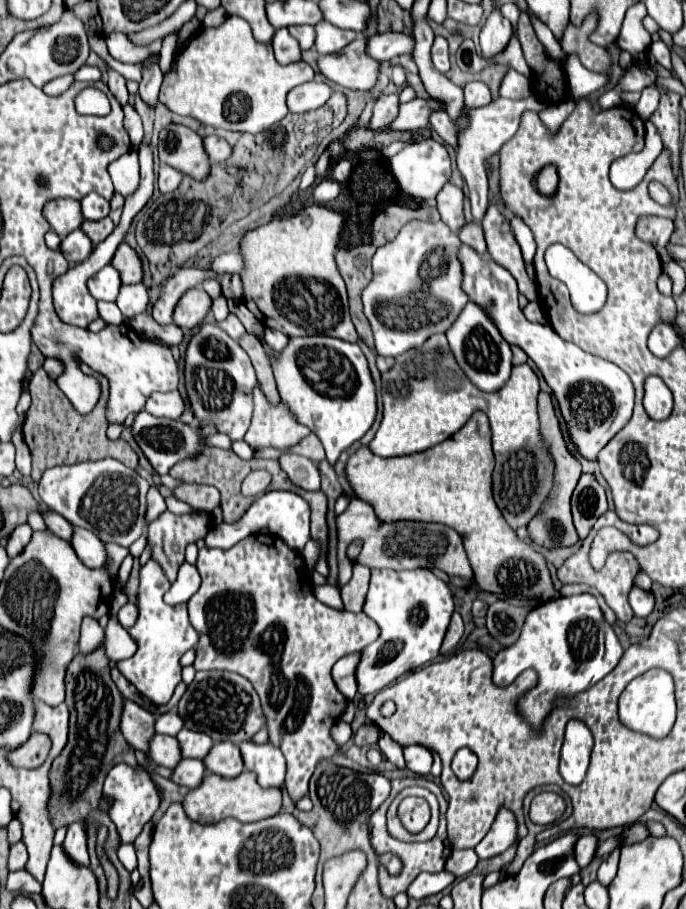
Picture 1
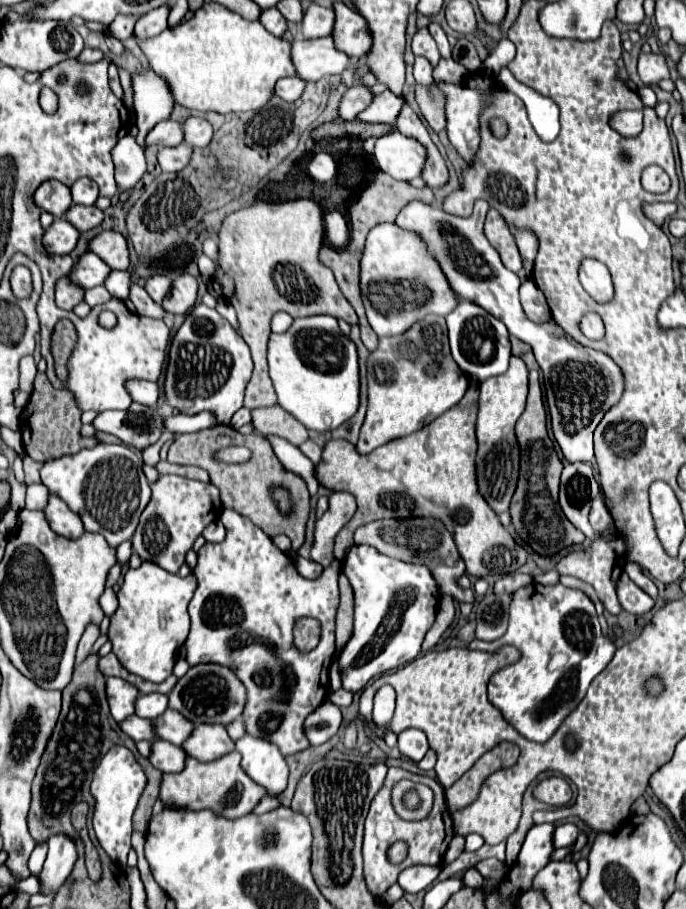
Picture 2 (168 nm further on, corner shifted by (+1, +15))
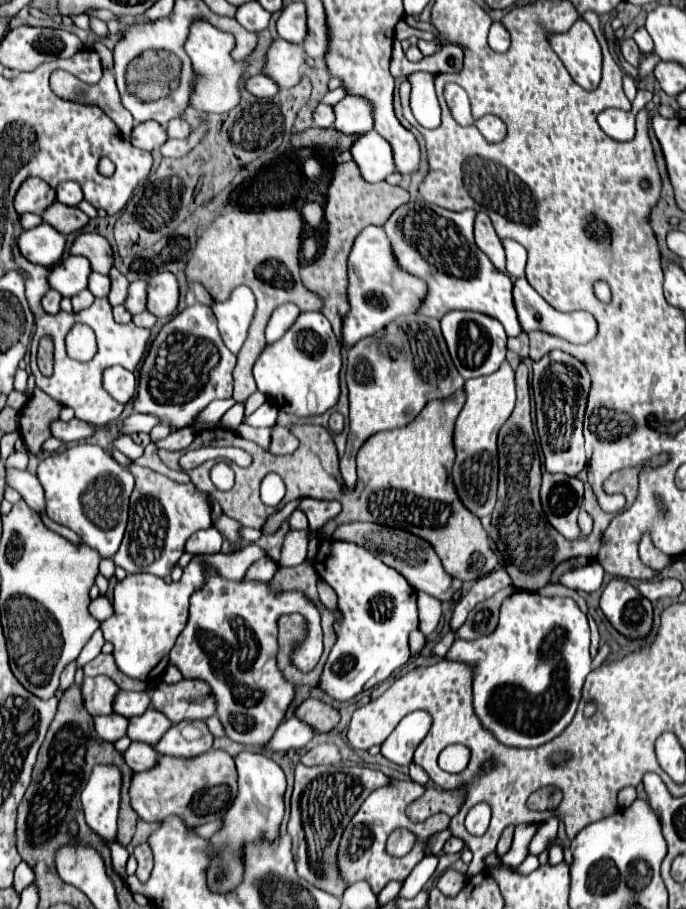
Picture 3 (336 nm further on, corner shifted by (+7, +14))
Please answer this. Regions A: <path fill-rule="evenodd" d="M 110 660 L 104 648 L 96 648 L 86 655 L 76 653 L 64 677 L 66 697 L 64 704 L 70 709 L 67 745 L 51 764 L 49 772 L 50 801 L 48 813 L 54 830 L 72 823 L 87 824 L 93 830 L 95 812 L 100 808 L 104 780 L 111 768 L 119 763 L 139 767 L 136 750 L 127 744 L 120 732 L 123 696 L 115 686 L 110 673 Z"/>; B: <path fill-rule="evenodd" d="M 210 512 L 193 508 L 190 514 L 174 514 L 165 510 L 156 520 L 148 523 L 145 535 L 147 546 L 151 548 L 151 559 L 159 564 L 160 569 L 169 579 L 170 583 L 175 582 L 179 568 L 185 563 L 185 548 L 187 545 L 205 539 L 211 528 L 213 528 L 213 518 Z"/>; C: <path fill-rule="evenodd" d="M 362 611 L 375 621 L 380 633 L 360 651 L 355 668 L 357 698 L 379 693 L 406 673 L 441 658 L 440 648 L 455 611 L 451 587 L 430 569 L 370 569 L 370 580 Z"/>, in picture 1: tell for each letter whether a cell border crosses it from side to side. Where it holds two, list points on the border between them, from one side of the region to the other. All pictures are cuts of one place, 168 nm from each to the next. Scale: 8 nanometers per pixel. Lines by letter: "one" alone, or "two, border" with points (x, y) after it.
A: one
B: one
C: one

